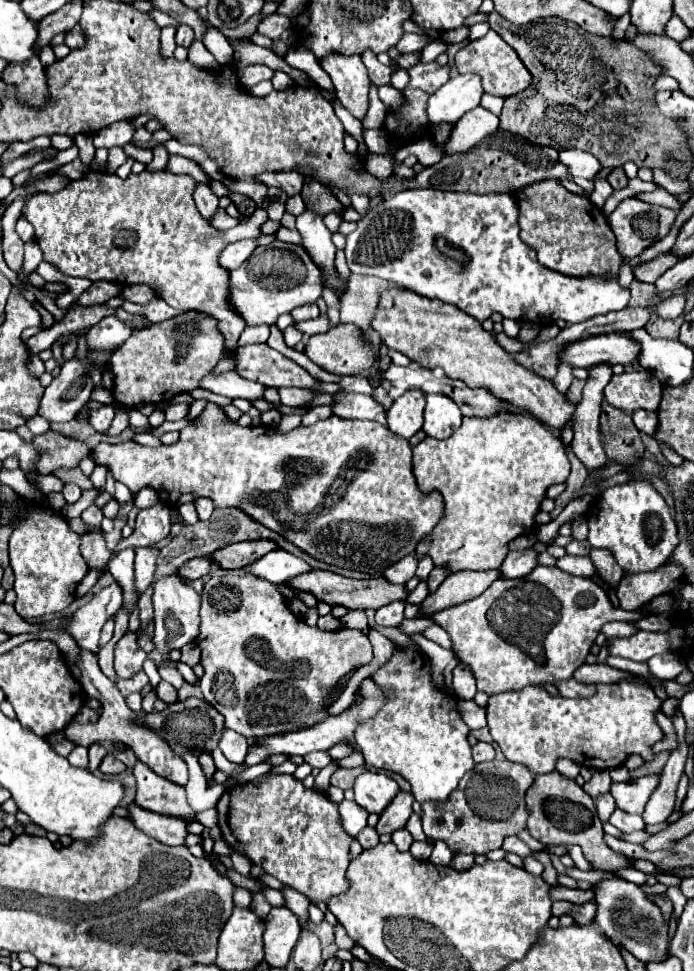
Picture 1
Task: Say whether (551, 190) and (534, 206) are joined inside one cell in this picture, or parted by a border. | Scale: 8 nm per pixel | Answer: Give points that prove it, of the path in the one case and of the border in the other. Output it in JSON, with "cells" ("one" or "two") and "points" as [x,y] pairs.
{"cells":"one","points":[[539,194]]}

